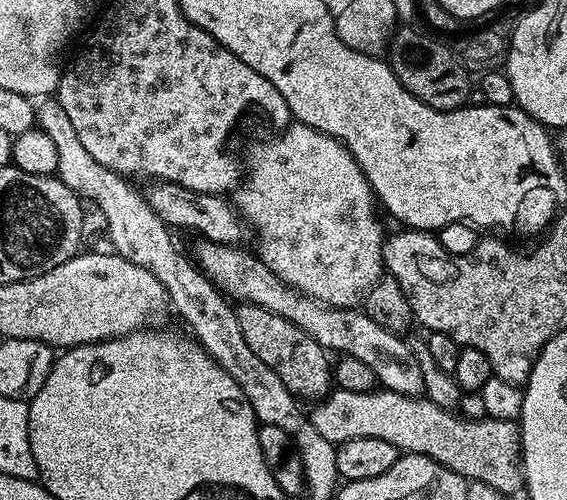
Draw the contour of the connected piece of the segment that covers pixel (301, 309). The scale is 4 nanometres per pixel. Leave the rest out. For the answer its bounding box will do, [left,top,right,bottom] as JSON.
[195,239,424,396]

